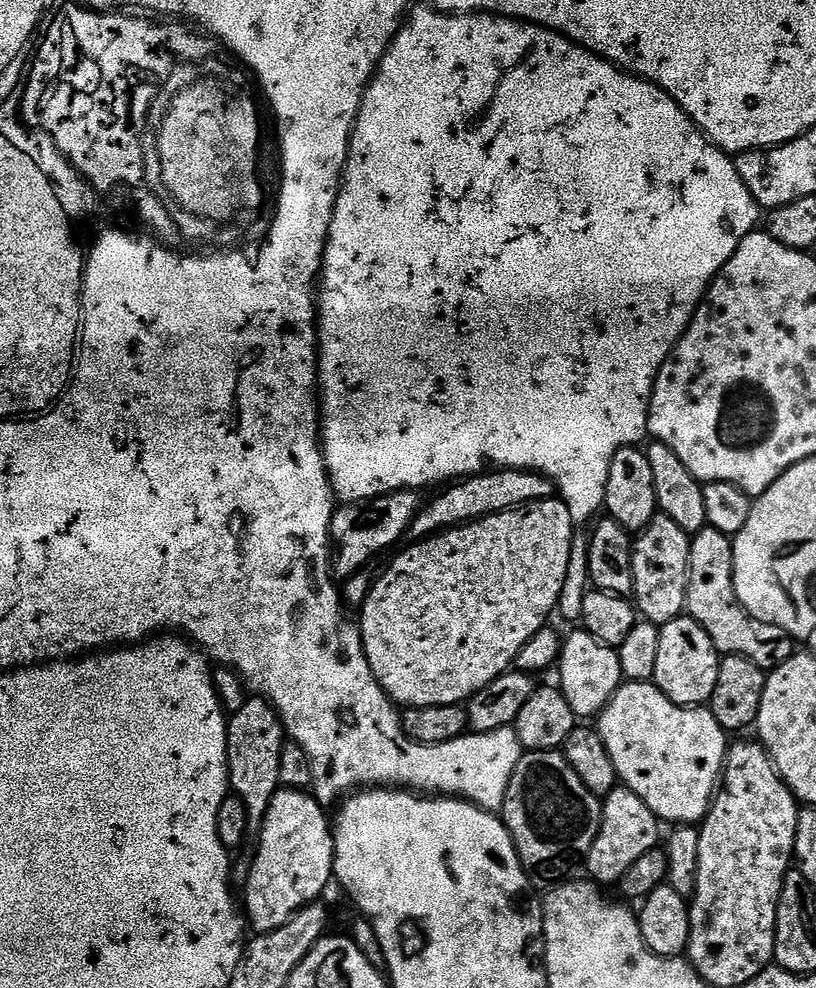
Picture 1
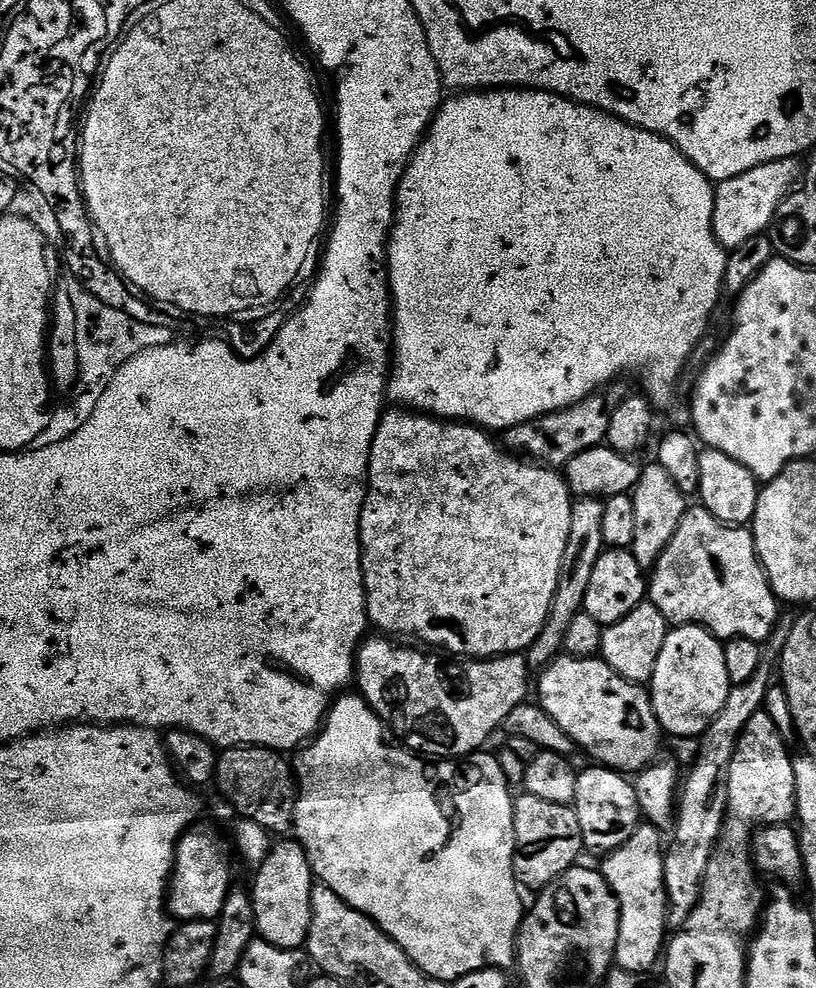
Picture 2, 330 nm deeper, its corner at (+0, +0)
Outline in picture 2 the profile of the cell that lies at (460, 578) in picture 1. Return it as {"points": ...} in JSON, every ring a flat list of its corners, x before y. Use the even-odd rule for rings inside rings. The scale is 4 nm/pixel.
{"points":[[391,410,385,411,380,417,380,425,376,431,376,437,372,443,372,449,368,455,368,479,364,494,364,509,360,515,360,550,364,561,364,597,368,603,368,618,373,625,376,624,381,633,393,634,392,632,413,632,420,640,428,644,437,644,448,652,457,652,460,658,491,658,493,656,506,656,509,654,520,654,527,650,538,638,546,618,550,614,550,606,554,594,558,590,558,578,562,570,562,554,566,554,566,538,570,538,570,514,574,497,568,490,568,482,559,471,553,470,545,465,529,462,527,459,514,456,505,450,499,443,491,440,485,429,475,425,457,422,455,420,441,420,431,414,417,414,412,410]]}

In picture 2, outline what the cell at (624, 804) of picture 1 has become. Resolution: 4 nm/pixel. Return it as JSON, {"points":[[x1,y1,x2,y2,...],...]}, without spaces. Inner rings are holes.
{"points":[[591,766,578,775,575,810,582,826,585,849,590,853,607,854,618,850,629,840,642,823,635,783,614,768]]}

